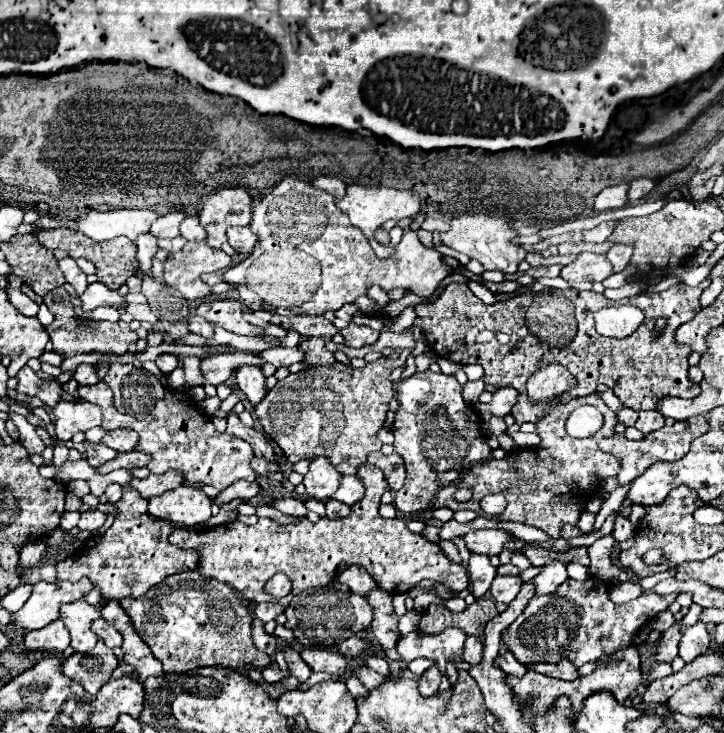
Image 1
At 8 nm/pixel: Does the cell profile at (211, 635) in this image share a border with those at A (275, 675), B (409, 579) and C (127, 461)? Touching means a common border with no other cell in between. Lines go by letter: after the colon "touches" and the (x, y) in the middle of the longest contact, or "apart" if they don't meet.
A: touches (267, 666)
B: touches (222, 582)
C: apart

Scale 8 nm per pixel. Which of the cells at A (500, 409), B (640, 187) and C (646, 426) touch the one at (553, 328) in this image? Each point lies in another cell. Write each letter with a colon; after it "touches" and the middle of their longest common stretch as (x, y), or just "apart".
A: touches (516, 397)
B: apart
C: touches (648, 409)

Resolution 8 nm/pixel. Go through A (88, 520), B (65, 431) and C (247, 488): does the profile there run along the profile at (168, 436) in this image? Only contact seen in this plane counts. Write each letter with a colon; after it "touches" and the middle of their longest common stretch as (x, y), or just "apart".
A: apart
B: touches (98, 406)
C: touches (239, 479)

